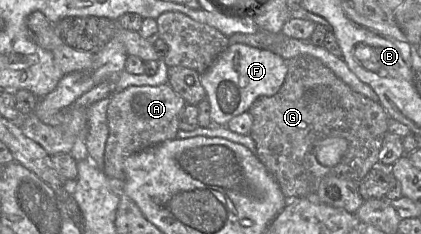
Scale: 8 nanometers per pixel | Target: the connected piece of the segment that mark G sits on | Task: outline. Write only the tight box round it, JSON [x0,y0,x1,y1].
[248,55,390,201]

